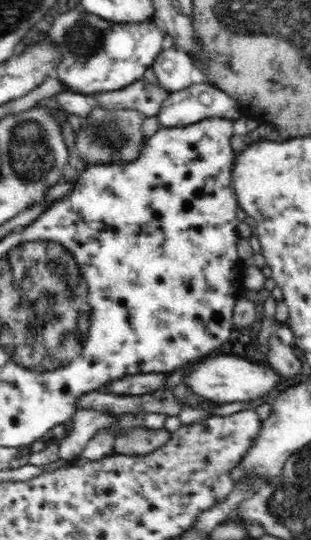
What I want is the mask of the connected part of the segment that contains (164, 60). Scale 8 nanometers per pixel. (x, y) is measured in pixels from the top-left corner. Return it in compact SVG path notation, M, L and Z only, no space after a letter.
M176 46L162 50L151 67L159 86L169 93L183 90L192 84L207 82L207 77L193 63L193 58Z

